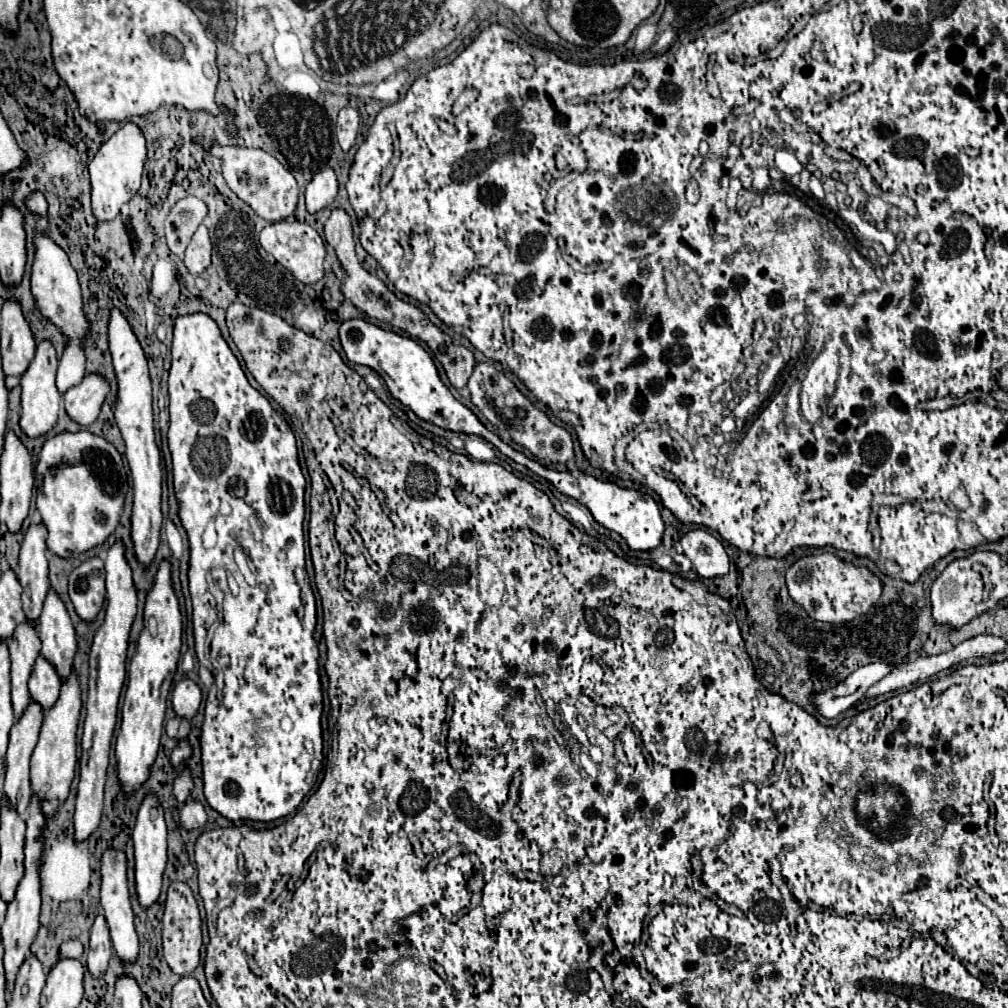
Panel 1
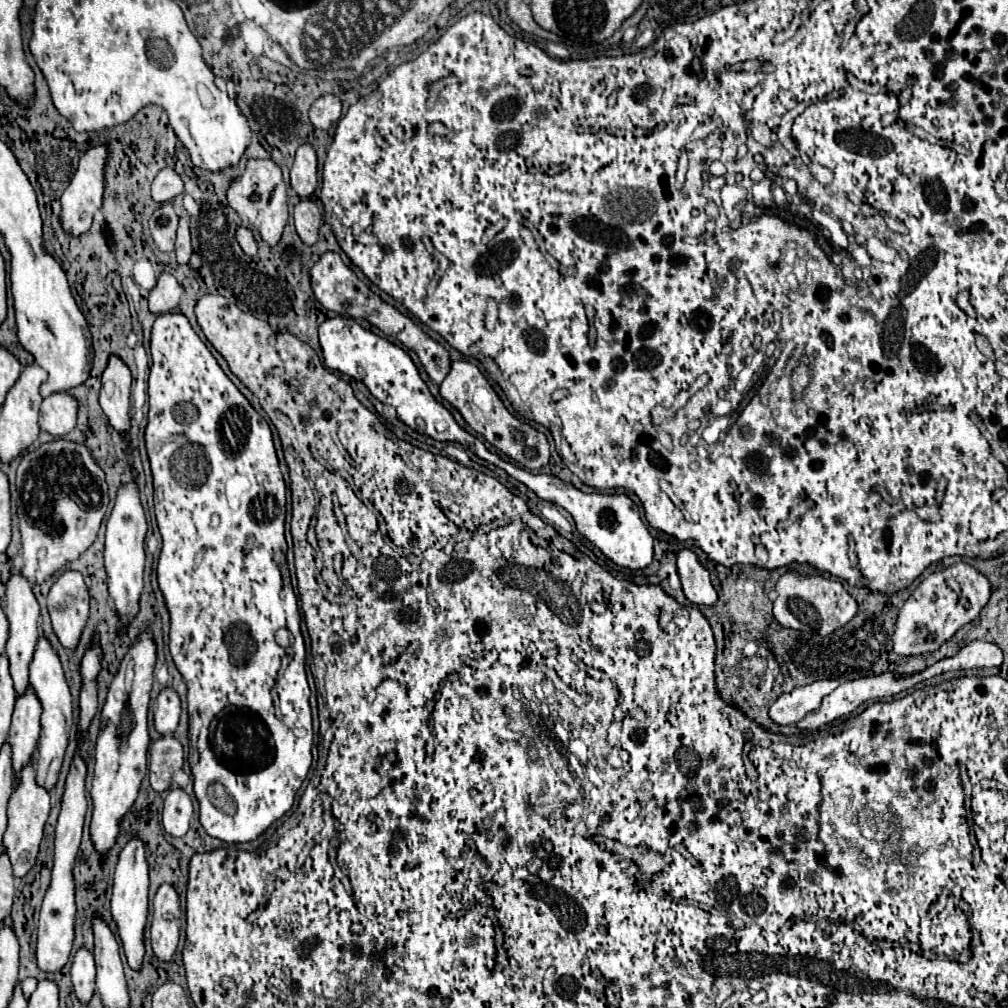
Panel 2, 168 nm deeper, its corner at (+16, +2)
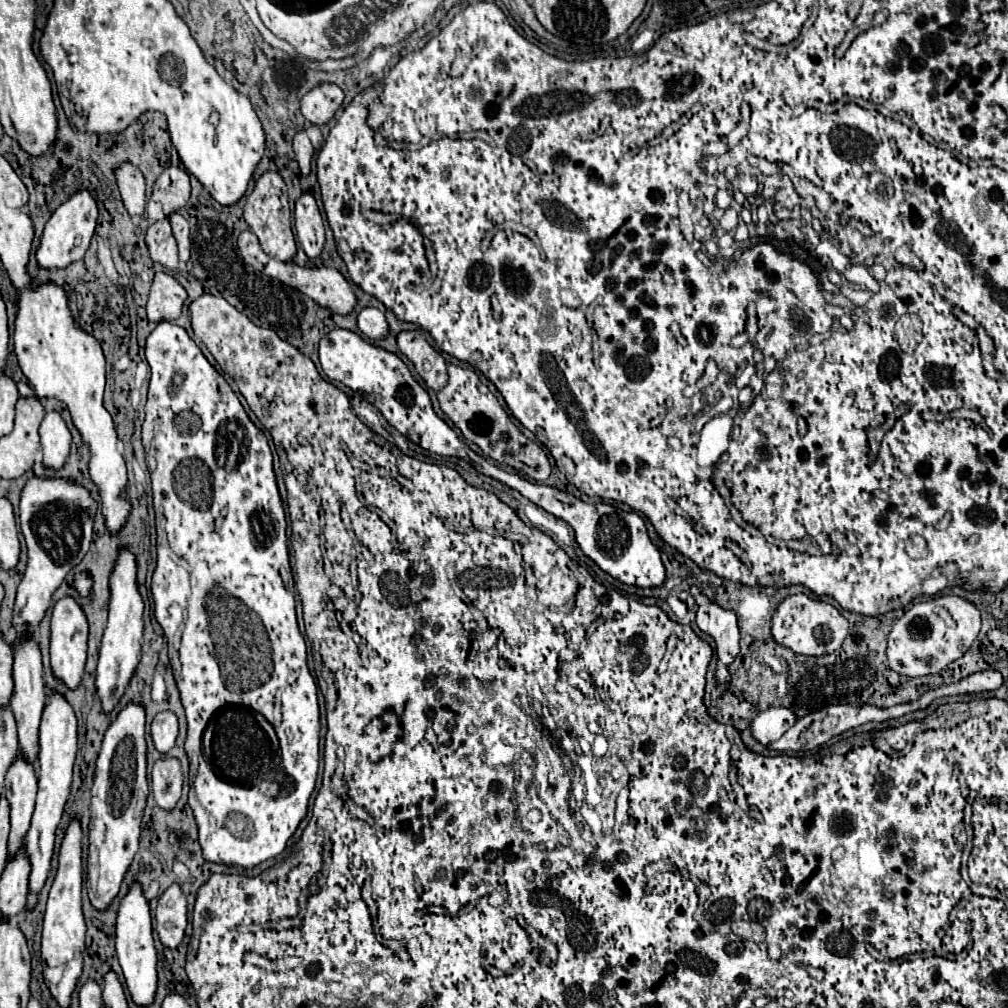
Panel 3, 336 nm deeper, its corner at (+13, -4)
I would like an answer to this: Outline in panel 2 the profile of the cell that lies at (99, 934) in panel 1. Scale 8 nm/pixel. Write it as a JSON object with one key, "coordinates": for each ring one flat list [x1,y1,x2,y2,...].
{"coordinates":[[80,947,74,955,74,961,72,961,72,985,74,985,76,997,84,1003,90,1001,90,997,96,991,94,977,96,977,94,955,86,947]]}

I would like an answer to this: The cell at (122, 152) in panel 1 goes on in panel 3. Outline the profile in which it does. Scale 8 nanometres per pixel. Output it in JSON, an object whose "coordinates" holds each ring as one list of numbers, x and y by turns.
{"coordinates":[[89,191,75,193,63,205,59,205,57,211,47,221,43,235,41,235,41,243,35,253,37,265,43,269,65,269,71,263,79,261,89,249,91,237,95,233,95,223,97,223,97,203,91,197,91,193]]}

